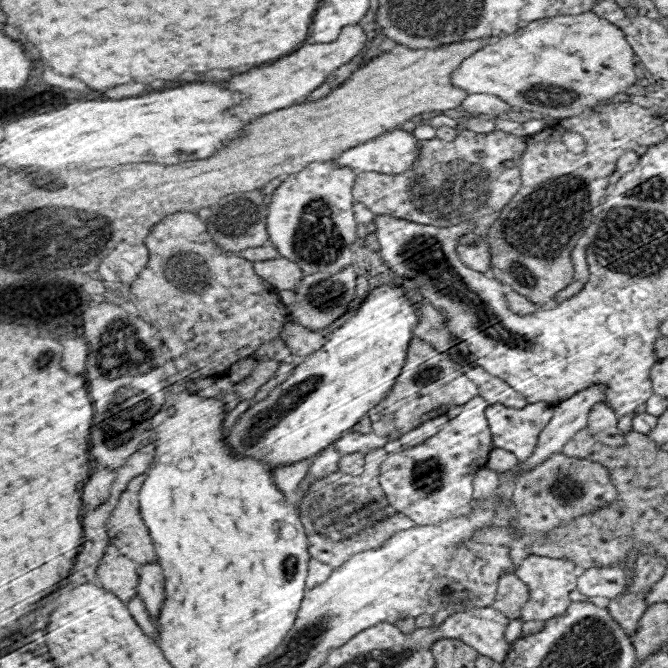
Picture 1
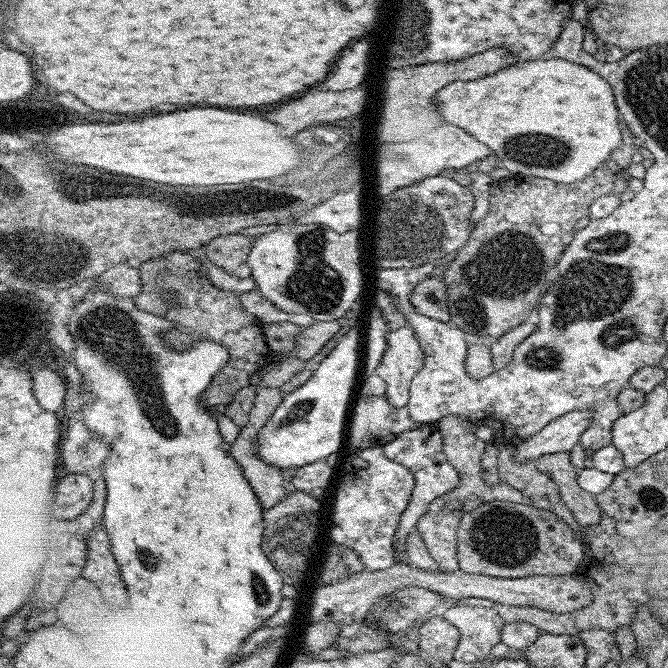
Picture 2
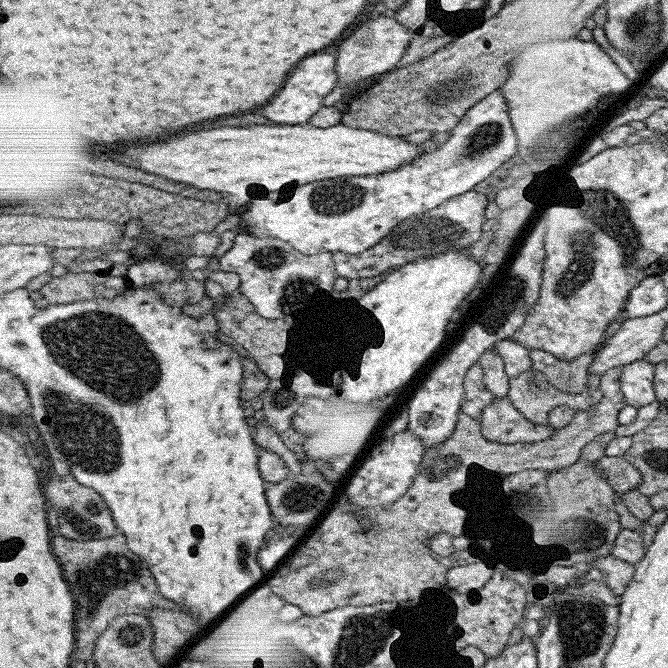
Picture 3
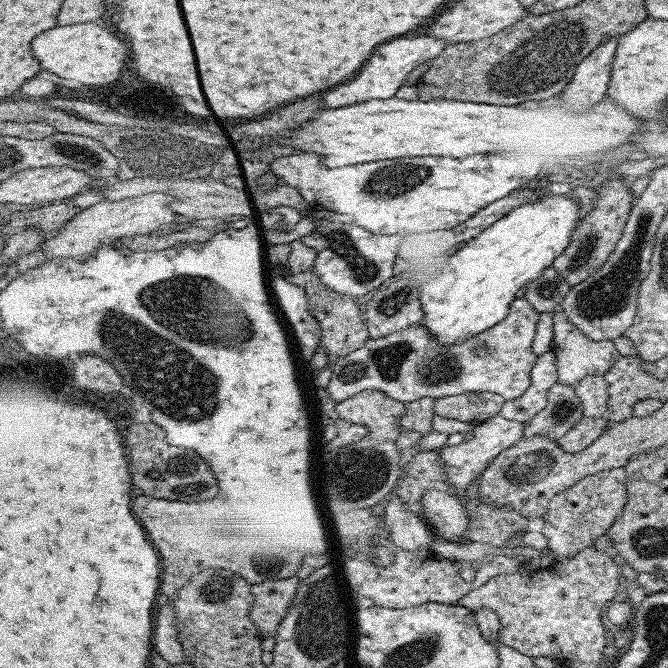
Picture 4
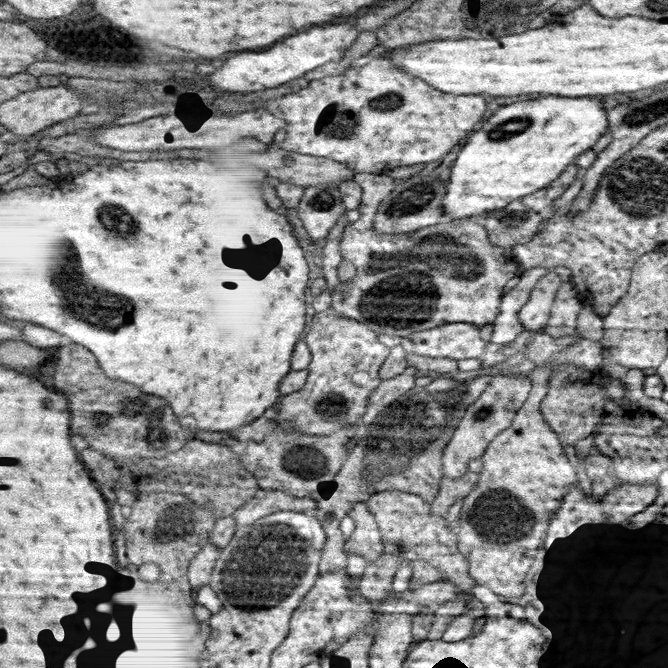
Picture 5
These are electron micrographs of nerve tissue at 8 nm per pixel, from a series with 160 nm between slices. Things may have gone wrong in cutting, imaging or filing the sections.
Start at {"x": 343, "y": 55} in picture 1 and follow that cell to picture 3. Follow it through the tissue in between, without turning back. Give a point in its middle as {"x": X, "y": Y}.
{"x": 378, "y": 47}

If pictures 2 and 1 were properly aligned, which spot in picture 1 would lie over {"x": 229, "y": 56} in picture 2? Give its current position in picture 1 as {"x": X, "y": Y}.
{"x": 228, "y": 25}

